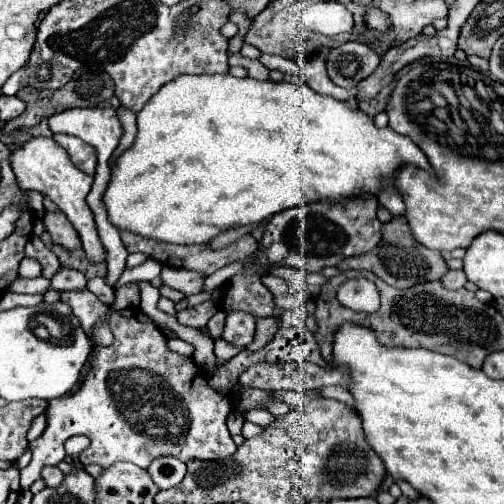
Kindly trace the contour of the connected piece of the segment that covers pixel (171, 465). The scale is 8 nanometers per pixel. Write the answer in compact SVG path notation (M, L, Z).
M164 456L148 466L148 474L160 490L168 490L168 488L174 488L178 482L182 482L186 474L186 464L182 464L176 458Z

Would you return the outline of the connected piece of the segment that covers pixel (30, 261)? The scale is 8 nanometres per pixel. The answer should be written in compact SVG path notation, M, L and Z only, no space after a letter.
M24 258L20 262L20 276L22 278L36 278L36 276L40 276L40 270L42 270L42 266L34 258Z

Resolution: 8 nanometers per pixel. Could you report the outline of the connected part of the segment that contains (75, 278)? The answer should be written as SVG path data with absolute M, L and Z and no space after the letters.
M60 266L58 274L50 280L50 286L54 290L84 290L86 288L86 276L78 270L72 270L72 268L66 268L66 266Z

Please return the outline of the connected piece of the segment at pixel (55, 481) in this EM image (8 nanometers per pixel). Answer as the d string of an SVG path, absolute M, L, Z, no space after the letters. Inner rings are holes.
M46 466L46 468L42 470L42 478L46 480L46 486L56 488L56 486L62 482L64 474L62 474L62 472L60 472L56 466Z

